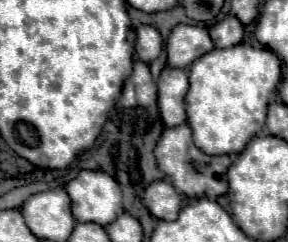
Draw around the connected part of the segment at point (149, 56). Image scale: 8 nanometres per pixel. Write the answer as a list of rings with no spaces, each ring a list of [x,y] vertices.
[[[139,25],[137,27],[137,43],[135,43],[137,57],[143,63],[151,63],[159,57],[161,49],[163,49],[163,39],[161,39],[159,31],[153,25]]]

